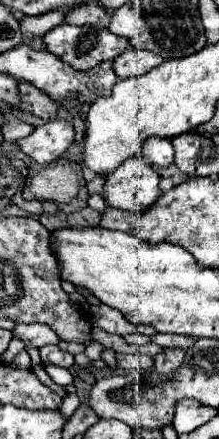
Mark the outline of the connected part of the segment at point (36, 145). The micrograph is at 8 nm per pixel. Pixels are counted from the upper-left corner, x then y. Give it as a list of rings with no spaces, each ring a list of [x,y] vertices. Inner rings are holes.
[[[51,120],[43,126],[37,126],[27,138],[21,138],[17,146],[23,154],[35,160],[41,166],[47,166],[61,158],[61,154],[73,144],[75,130],[65,120]]]

